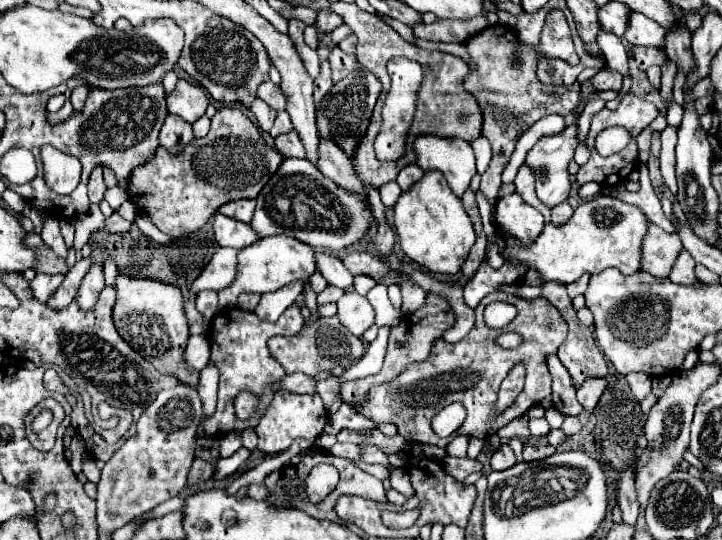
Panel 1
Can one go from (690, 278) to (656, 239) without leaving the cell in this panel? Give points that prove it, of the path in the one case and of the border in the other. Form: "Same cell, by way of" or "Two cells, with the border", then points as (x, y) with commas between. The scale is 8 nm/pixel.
Two cells, with the border (669, 277), (672, 265), (675, 263), (676, 257), (678, 257), (680, 251), (683, 250)

